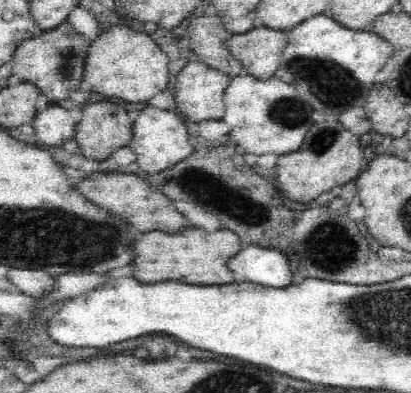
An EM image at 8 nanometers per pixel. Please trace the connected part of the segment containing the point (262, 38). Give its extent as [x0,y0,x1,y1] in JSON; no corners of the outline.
[226,23,287,80]

